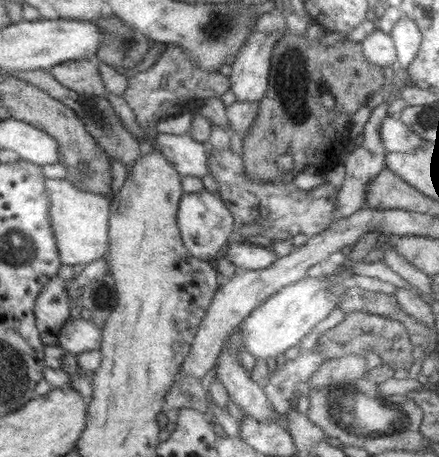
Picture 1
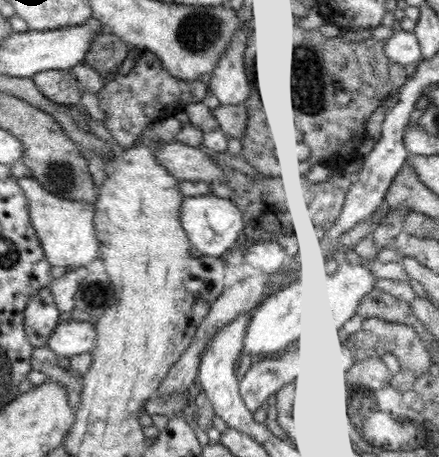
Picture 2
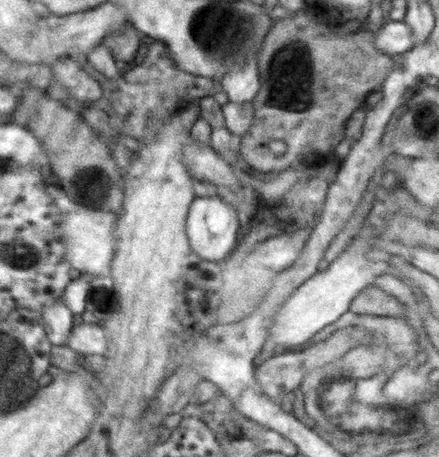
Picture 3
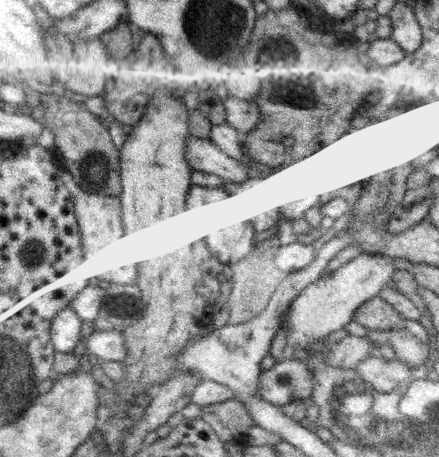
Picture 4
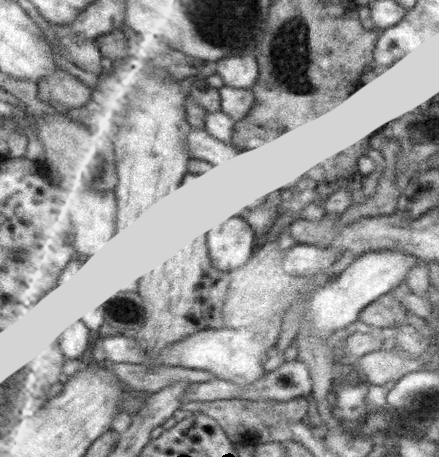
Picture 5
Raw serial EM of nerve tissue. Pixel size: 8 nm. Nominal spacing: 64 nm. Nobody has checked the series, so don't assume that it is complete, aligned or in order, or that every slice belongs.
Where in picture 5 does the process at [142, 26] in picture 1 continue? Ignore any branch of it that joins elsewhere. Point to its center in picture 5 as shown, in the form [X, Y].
[204, 17]

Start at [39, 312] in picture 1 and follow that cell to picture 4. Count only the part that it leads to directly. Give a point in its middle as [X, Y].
[65, 327]

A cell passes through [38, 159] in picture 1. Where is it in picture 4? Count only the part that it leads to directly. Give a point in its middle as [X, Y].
[7, 127]

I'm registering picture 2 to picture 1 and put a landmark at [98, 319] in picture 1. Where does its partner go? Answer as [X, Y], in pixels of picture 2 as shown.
[90, 318]

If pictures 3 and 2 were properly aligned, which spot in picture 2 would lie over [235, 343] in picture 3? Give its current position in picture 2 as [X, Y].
[224, 341]

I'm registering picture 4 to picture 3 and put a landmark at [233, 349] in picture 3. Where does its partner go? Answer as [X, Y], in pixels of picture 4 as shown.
[242, 350]

